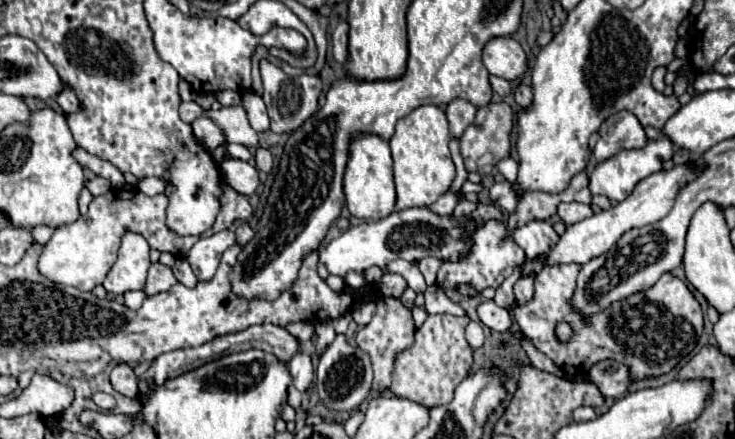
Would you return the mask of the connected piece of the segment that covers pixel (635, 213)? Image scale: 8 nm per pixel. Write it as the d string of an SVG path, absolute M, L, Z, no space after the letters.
M693 159L689 163L675 165L669 171L657 171L657 173L641 179L635 185L635 189L631 191L631 195L625 201L621 201L619 205L615 205L607 211L599 211L593 217L589 217L585 221L579 221L575 225L569 225L565 235L561 235L559 243L549 251L545 261L525 261L523 263L523 275L529 275L529 273L537 275L537 271L541 271L541 267L557 265L557 263L581 263L583 265L583 263L589 263L589 259L593 259L597 255L603 255L605 251L609 251L609 247L613 247L617 243L617 239L625 231L629 231L633 227L645 227L649 223L655 223L655 221L663 219L671 211L673 201L679 195L679 191L689 181L693 181L697 175L701 175L703 171L705 171L705 167L699 165L697 159Z

